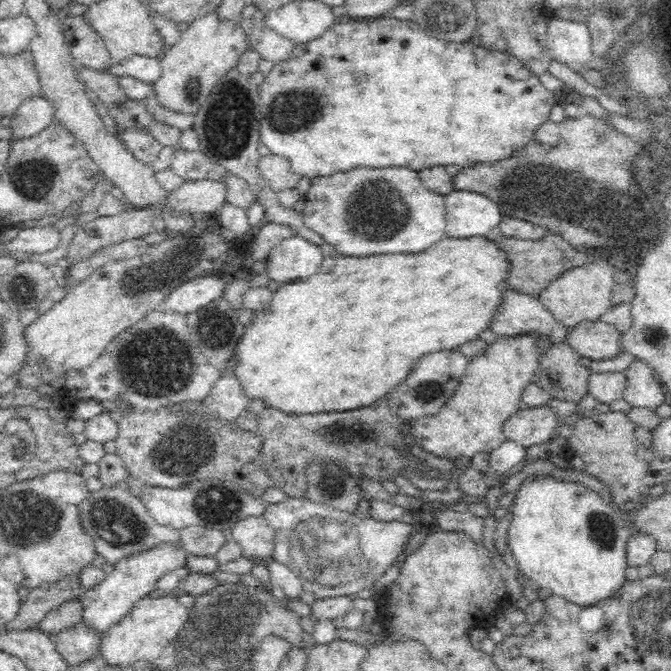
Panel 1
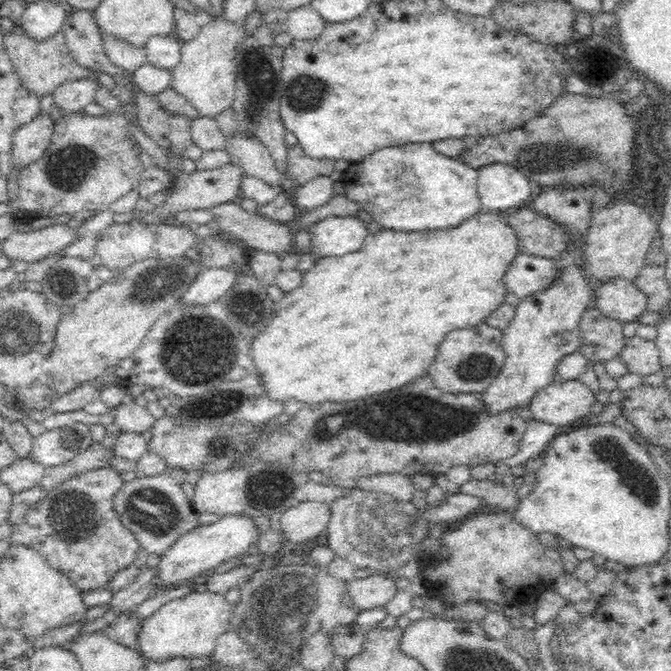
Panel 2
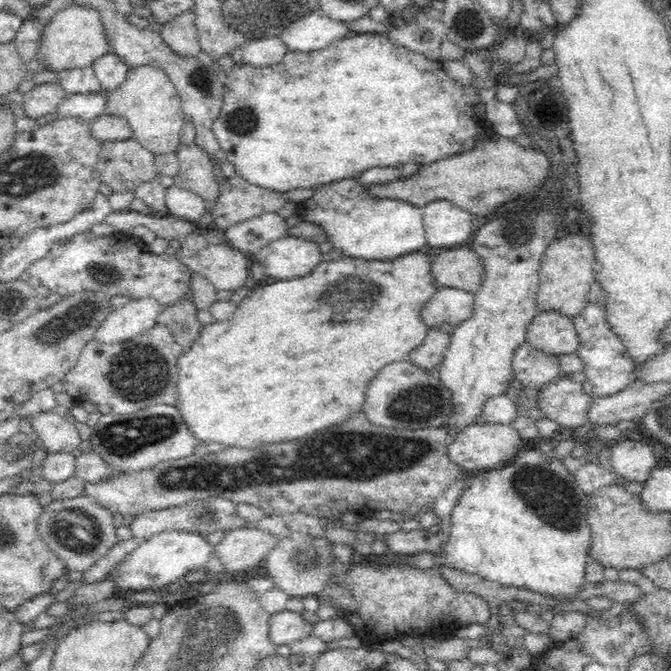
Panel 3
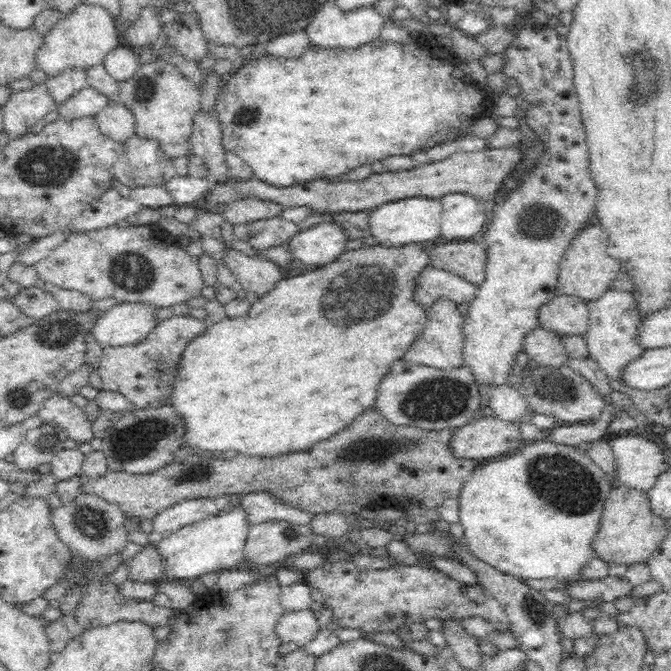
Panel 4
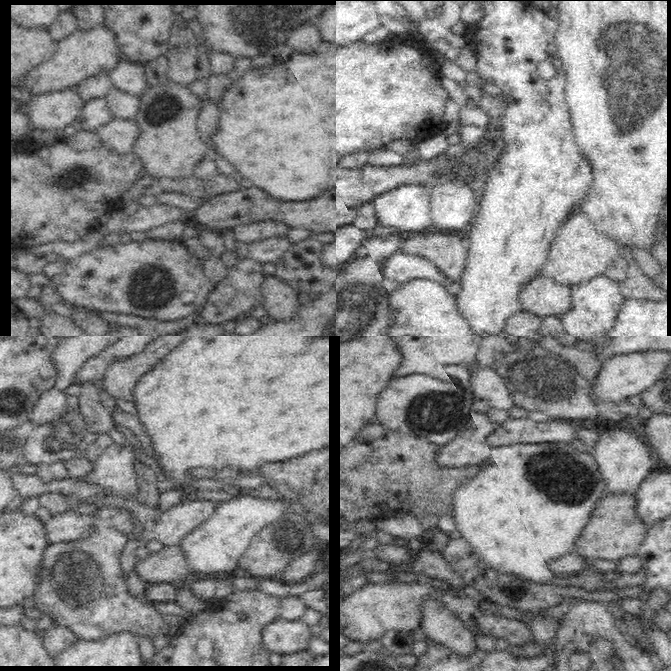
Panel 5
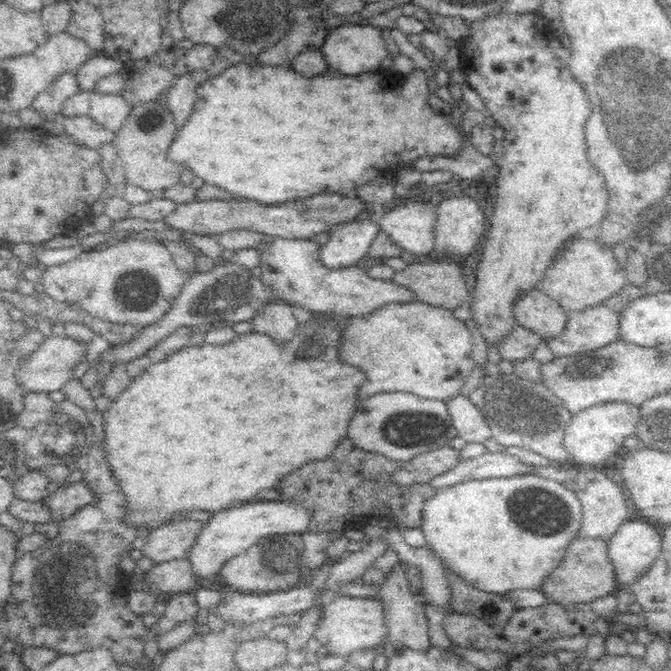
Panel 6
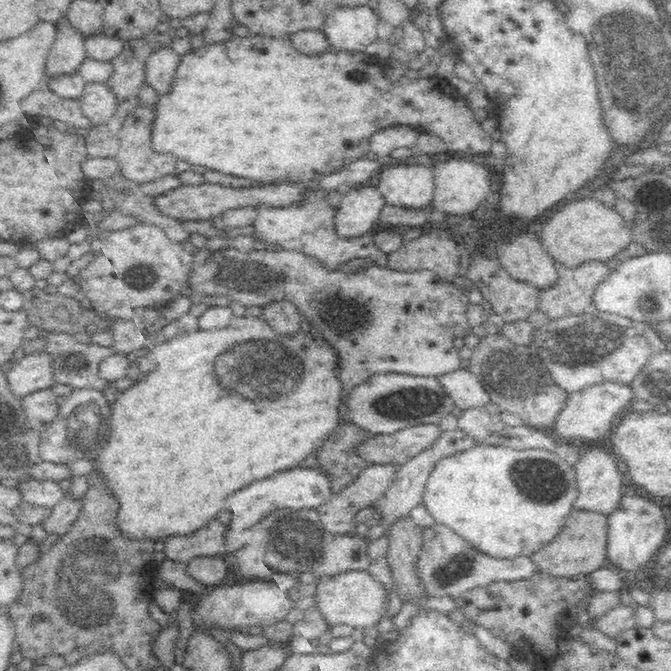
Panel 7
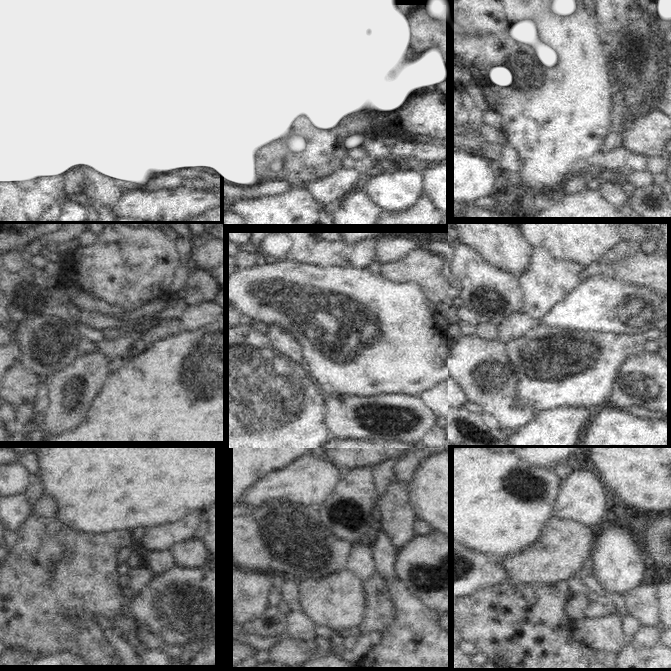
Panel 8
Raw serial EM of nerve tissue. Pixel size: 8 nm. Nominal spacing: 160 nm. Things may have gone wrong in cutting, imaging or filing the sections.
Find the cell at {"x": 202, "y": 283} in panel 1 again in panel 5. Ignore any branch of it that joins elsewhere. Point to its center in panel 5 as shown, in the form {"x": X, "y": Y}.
{"x": 99, "y": 336}

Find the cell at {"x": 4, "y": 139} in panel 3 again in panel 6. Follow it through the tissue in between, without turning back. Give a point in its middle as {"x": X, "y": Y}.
{"x": 48, "y": 103}

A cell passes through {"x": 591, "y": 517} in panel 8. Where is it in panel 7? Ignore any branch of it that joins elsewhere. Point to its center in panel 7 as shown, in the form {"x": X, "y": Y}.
{"x": 601, "y": 487}

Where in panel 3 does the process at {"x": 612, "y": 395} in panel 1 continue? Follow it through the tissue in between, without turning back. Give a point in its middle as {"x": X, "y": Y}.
{"x": 564, "y": 402}

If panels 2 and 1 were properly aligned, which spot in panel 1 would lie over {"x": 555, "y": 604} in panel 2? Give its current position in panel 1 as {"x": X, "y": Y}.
{"x": 501, "y": 635}

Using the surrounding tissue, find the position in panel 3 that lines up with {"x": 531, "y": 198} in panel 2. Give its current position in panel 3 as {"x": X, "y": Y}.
{"x": 477, "y": 236}

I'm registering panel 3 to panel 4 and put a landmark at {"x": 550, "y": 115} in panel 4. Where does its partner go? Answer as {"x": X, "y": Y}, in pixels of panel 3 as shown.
{"x": 532, "y": 123}

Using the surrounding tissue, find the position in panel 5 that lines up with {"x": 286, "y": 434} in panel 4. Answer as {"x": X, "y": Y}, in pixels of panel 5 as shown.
{"x": 283, "y": 437}

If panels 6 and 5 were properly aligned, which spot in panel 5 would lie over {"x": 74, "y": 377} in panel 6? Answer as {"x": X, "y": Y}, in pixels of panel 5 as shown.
{"x": 79, "y": 370}

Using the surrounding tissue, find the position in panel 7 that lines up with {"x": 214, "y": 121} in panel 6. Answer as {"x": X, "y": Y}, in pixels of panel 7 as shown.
{"x": 209, "y": 101}

